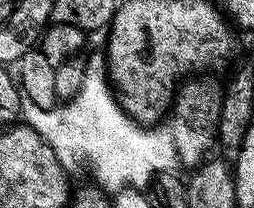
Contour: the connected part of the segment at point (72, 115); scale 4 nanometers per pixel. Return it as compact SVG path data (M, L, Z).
M101 51L88 54L86 62L86 75L76 96L52 108L41 108L23 97L21 119L51 145L67 172L94 165L100 177L112 171L119 183L137 190L149 187L157 175L176 172L180 159L174 147L173 132L166 124L142 125L128 115L108 79L107 59Z

